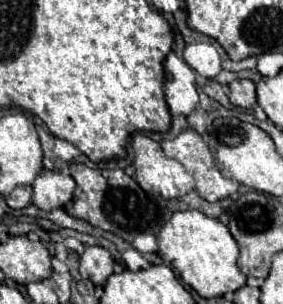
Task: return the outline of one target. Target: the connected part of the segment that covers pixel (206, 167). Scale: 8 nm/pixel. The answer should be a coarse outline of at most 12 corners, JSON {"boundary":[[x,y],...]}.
{"boundary":[[185,130],[161,142],[167,158],[185,166],[207,202],[237,192],[219,172],[209,144]]}

